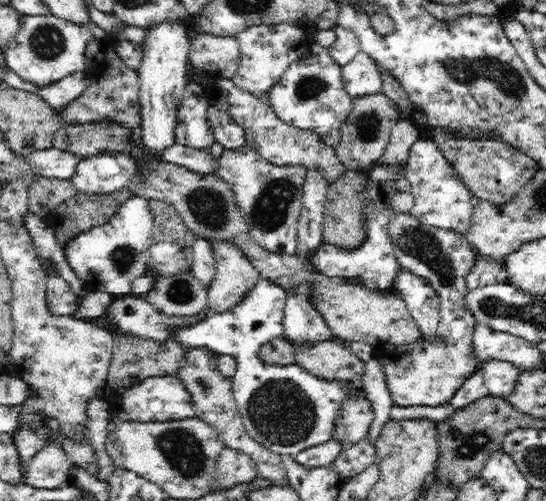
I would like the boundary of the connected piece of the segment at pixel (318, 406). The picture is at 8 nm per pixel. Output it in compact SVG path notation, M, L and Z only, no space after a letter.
M260 276L253 289L246 293L242 301L225 313L209 315L199 324L189 328L180 328L175 333L175 340L186 347L201 347L221 355L233 356L237 362L236 371L232 375L234 400L242 417L242 423L249 436L266 449L279 455L297 456L301 451L325 443L334 432L334 420L338 416L339 406L346 397L346 381L324 380L315 377L308 370L271 365L259 359L259 349L271 340L283 336L284 310L288 298L287 290Z

